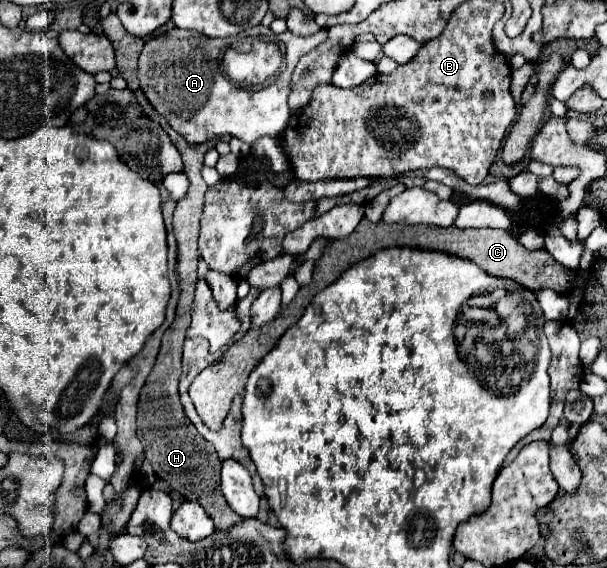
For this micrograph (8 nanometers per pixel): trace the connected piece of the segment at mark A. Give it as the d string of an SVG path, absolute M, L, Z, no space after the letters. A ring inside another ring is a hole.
M174 27L144 45L144 51L138 61L138 79L148 101L160 111L160 115L170 121L172 129L188 143L206 143L212 137L228 133L252 145L260 137L282 135L290 121L290 111L286 103L290 75L298 59L306 55L312 47L324 43L326 37L326 29L320 29L316 35L310 37L296 37L290 31L282 33L276 39L284 45L286 69L276 79L276 83L260 89L238 89L222 77L216 63L220 57L222 39L210 39L200 33Z

